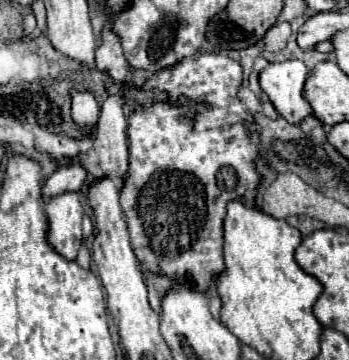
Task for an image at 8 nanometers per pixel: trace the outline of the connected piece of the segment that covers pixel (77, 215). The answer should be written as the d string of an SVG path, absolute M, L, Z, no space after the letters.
M66 192L44 204L48 232L46 240L66 260L76 260L82 246L82 202L76 192Z

